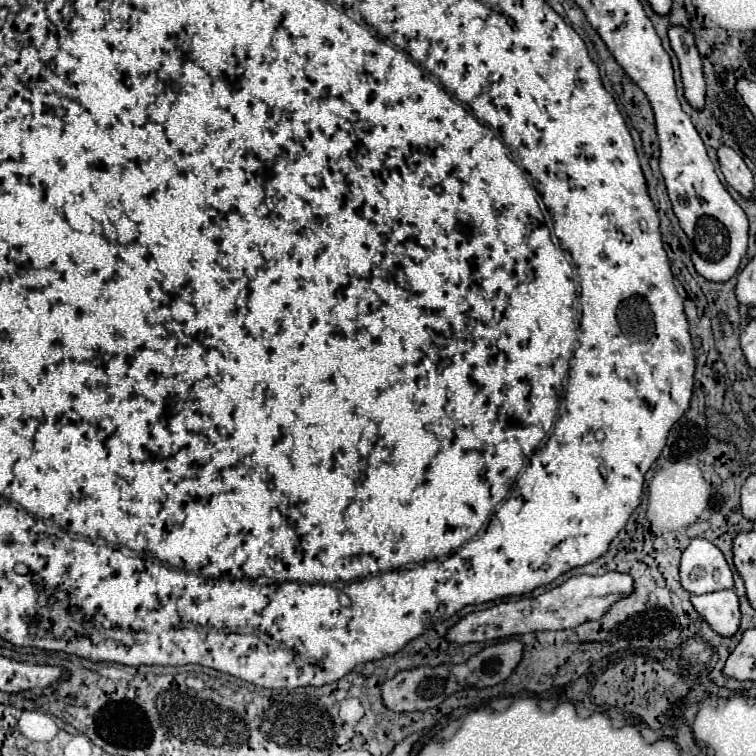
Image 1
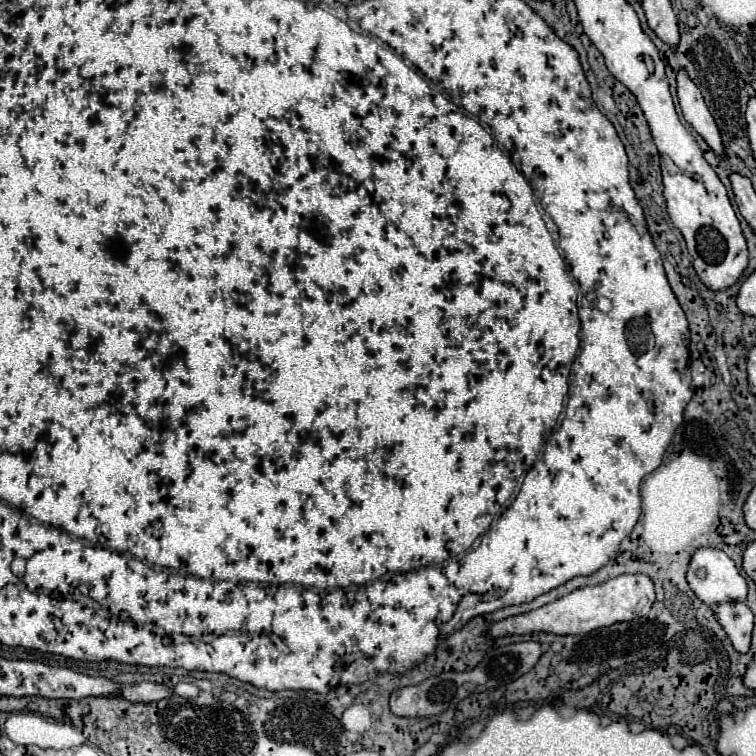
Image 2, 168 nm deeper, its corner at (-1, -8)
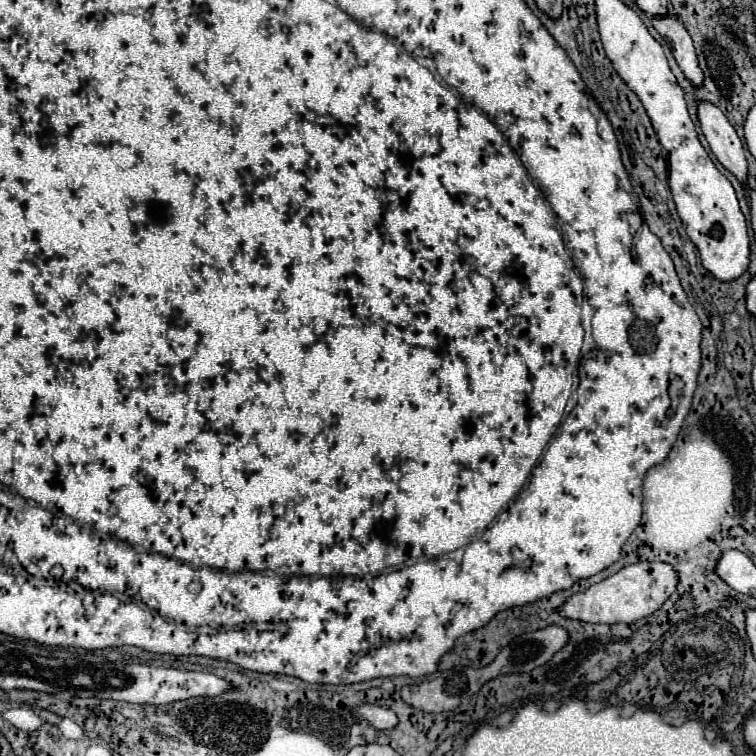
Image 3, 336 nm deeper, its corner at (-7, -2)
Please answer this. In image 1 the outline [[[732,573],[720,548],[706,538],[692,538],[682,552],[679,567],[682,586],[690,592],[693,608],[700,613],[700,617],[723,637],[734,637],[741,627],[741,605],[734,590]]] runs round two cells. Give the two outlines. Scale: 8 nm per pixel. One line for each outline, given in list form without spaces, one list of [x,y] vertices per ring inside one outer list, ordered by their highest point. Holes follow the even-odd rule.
[[[692,538],[682,552],[679,576],[690,595],[734,589],[732,573],[720,548],[706,538]]]
[[[734,589],[691,595],[693,608],[723,637],[734,637],[741,627],[741,605]]]

